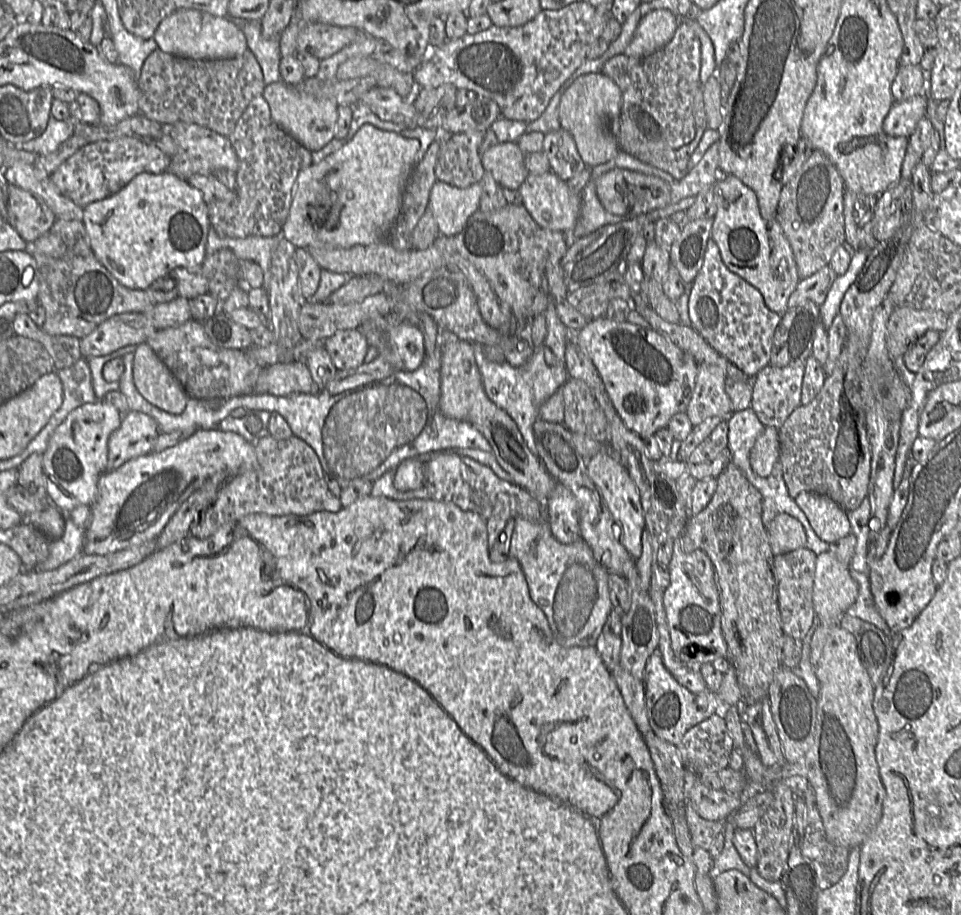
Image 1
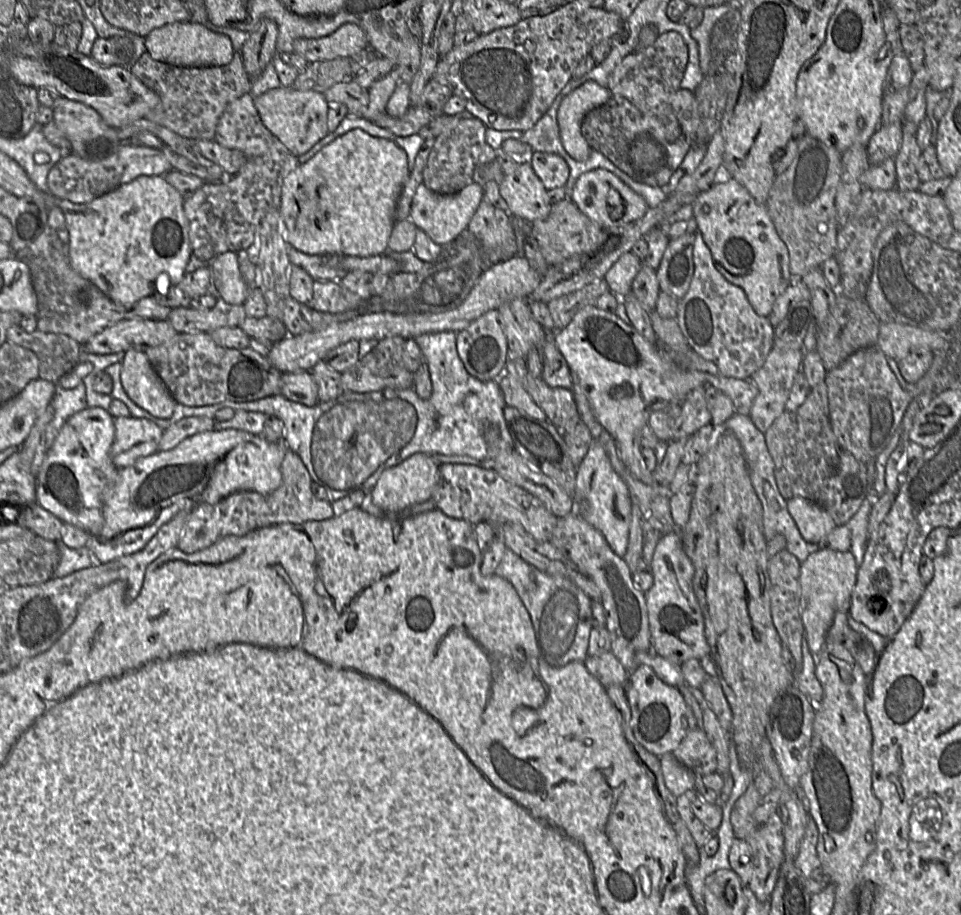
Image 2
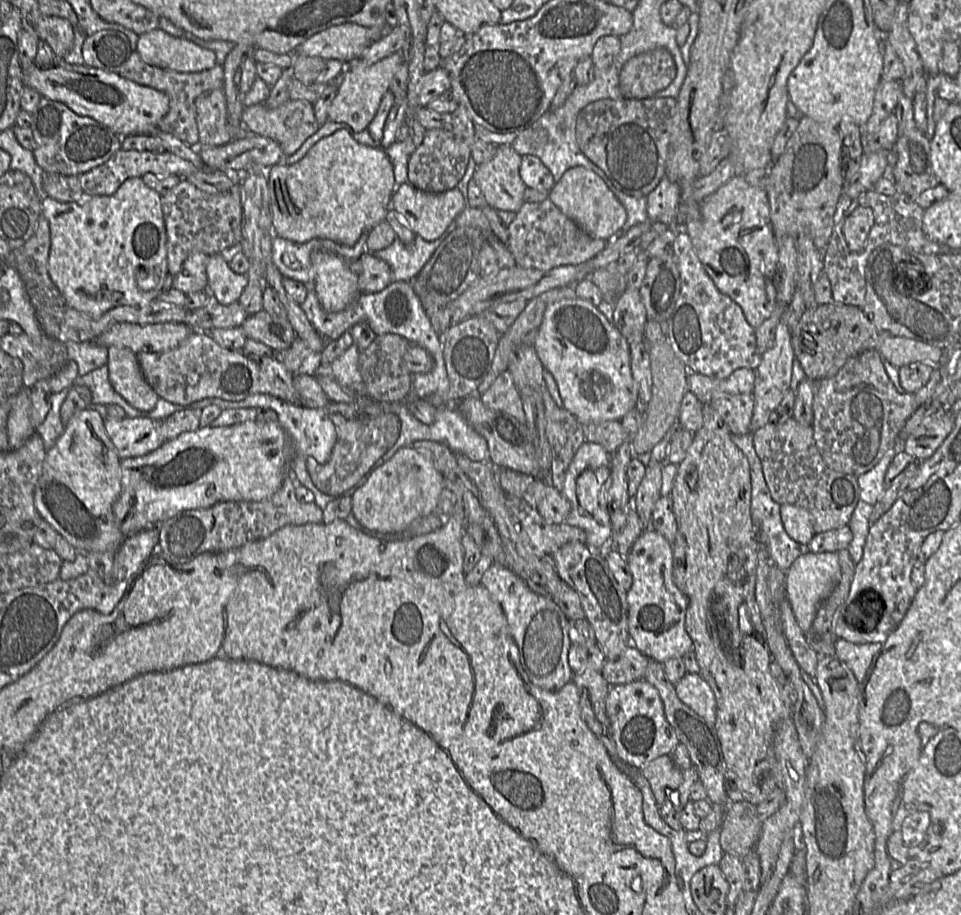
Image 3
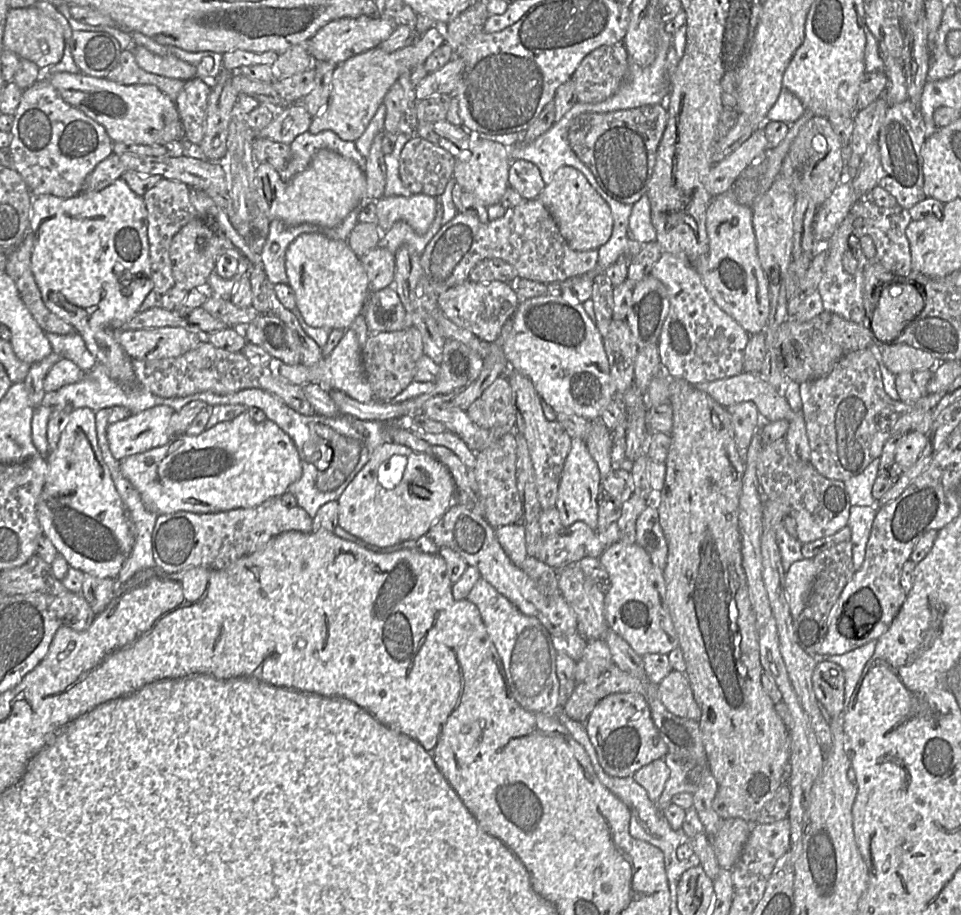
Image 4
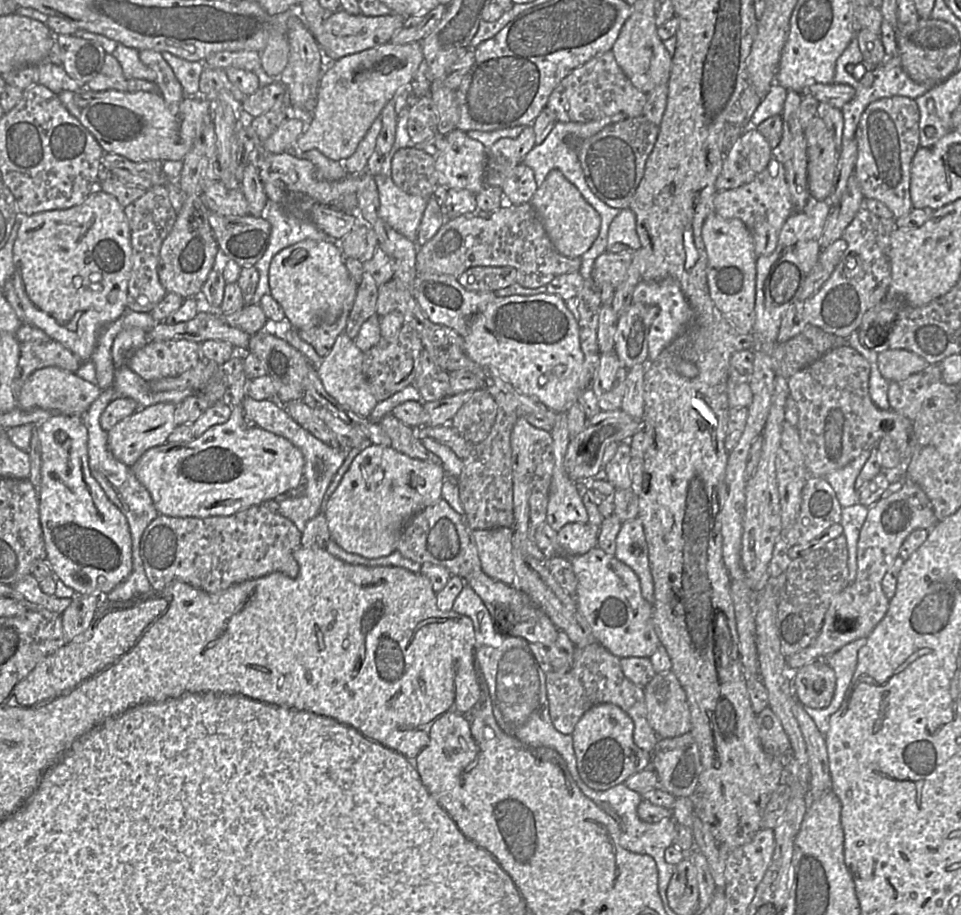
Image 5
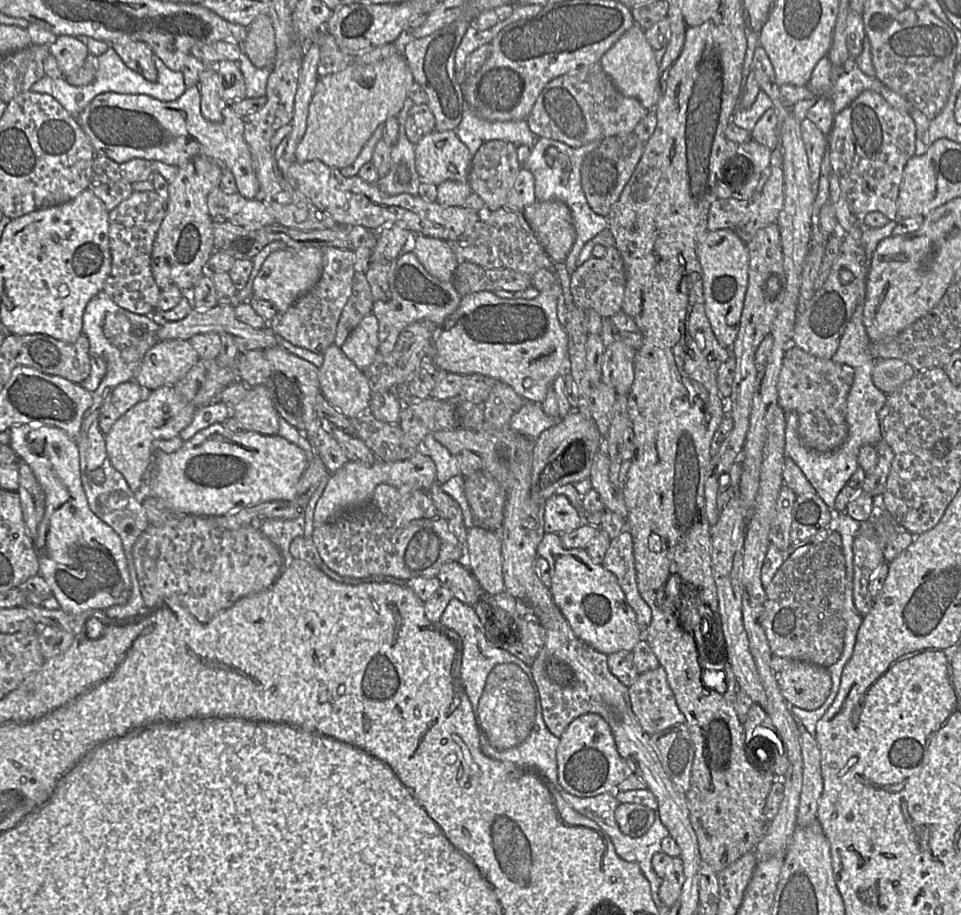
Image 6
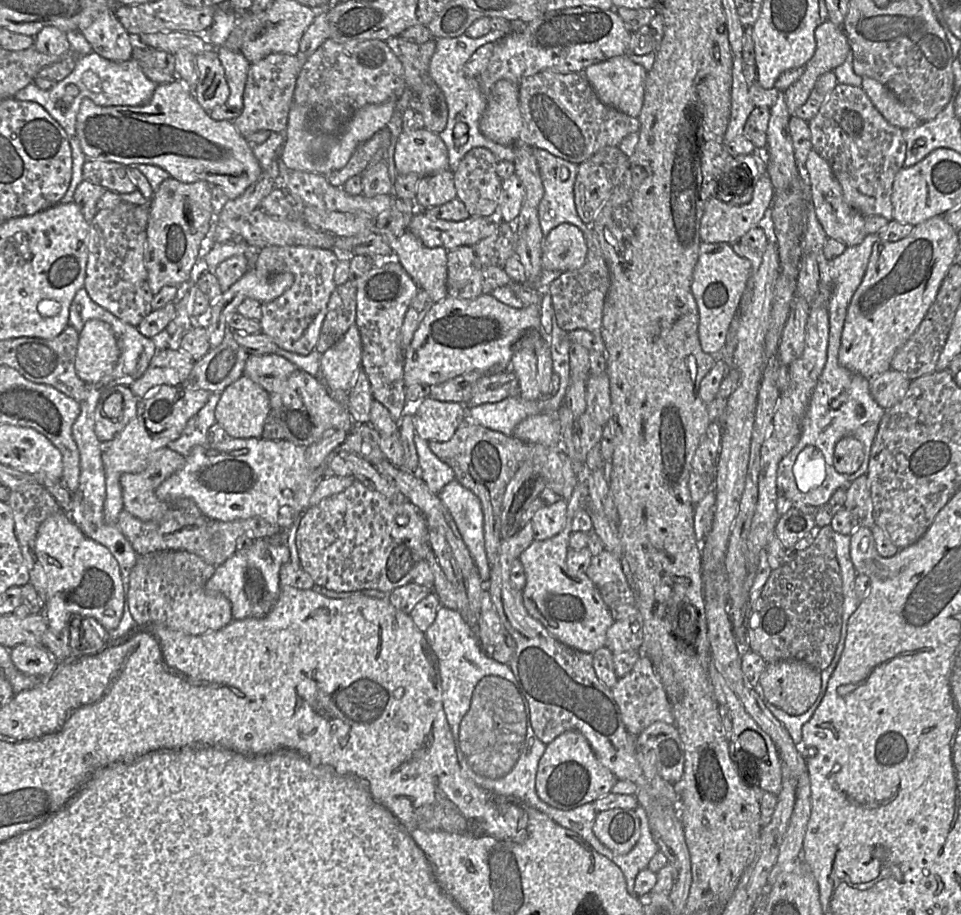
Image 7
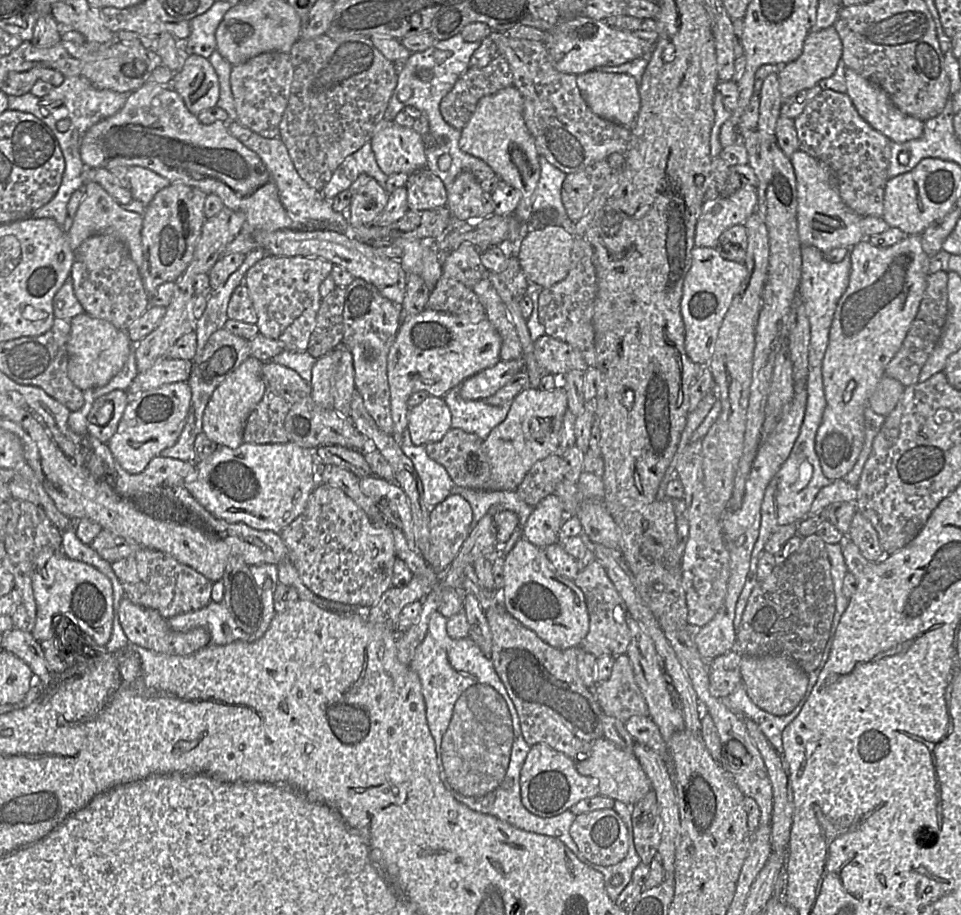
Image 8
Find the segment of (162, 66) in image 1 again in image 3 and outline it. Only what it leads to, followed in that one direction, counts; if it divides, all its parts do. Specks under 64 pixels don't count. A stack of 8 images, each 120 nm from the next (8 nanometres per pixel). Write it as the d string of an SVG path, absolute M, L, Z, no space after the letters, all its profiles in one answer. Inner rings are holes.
M132 51L127 61L120 67L118 74L139 85L164 92L169 99L169 109L158 123L158 128L163 132L172 134L190 147L199 146L195 100L205 92L222 89L223 65L215 65L209 70L198 73L181 73L146 64L136 51Z

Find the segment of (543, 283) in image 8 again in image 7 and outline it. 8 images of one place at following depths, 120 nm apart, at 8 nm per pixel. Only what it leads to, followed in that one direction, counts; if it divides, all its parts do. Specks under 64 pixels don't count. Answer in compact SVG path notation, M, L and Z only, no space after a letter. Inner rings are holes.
M567 223L552 229L542 240L541 267L545 271L575 271L583 266L587 245L582 231Z

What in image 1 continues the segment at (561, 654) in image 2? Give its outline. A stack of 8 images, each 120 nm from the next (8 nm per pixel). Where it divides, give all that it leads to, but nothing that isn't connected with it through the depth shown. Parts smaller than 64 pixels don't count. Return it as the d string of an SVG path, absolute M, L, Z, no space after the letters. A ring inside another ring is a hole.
M519 517L512 533L509 557L520 563L530 597L545 613L552 638L563 647L595 646L613 605L609 592L610 573L597 561L587 542L580 538L571 544L562 544L553 536L547 519L530 521Z

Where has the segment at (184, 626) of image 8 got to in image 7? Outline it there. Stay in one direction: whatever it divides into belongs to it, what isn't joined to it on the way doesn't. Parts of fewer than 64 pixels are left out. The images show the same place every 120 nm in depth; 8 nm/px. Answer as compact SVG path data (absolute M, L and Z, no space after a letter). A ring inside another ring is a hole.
M286 531L257 539L240 537L236 552L221 566L207 583L207 589L223 594L231 603L233 620L262 618L278 600L280 594L279 573L290 559Z

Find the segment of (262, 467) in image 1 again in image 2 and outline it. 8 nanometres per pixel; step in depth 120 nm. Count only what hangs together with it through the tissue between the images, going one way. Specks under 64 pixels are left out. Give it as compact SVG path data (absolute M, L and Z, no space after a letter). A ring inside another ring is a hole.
M283 446L281 484L272 492L237 491L220 501L200 503L189 511L176 547L191 554L205 549L225 536L243 536L251 531L281 524L301 524L326 520L334 516L331 502L316 498L312 493L313 481L298 454Z

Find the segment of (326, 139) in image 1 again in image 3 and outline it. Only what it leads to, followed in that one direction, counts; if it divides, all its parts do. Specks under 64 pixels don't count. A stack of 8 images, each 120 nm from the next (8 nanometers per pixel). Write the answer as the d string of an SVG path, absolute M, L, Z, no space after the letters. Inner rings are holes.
M290 99L274 109L268 109L263 103L245 107L241 124L252 134L276 141L286 157L294 154L320 127L315 118L312 103L306 100Z

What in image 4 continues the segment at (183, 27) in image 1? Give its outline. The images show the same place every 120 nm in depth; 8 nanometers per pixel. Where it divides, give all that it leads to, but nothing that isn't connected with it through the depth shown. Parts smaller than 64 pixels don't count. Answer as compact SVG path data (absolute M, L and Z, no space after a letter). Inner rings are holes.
M133 46L136 62L143 70L163 77L187 81L197 74L197 66L180 60L174 55L157 55L143 46Z

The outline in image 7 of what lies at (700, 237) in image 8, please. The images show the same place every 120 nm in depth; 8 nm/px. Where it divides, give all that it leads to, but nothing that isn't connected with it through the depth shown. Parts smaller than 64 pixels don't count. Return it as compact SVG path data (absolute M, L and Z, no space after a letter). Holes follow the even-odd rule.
M764 174L755 184L753 197L749 203L743 205L731 205L717 198L711 198L705 208L701 220L700 237L705 243L734 243L738 241L749 230L759 227L766 212L770 209L775 189L770 176Z

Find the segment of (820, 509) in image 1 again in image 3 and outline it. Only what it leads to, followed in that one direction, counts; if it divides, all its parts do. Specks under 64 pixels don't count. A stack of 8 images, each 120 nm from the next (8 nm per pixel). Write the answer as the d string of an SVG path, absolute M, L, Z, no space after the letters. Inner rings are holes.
M792 504L781 505L781 520L787 534L796 542L808 544L816 535L812 516L803 507Z

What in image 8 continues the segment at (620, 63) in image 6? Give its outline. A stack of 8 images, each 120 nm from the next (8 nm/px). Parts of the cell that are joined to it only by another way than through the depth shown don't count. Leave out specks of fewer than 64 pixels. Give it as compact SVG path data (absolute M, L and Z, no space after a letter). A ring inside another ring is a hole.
M590 70L578 75L576 82L582 98L594 114L632 129L641 105L639 83L634 77L624 73Z

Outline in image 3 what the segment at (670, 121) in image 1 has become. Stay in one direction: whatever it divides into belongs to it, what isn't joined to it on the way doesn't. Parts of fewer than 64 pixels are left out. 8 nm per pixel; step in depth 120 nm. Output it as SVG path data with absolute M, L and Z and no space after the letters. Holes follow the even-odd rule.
M655 48L630 58L619 74L619 89L624 99L648 99L667 88L676 77L671 53Z

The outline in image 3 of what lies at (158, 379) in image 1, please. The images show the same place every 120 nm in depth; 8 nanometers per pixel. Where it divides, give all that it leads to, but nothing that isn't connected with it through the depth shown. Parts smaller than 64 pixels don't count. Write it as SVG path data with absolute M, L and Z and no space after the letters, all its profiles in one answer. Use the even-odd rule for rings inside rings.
M116 346L107 349L106 365L114 390L137 410L153 410L160 397L145 380L136 353L128 348Z

